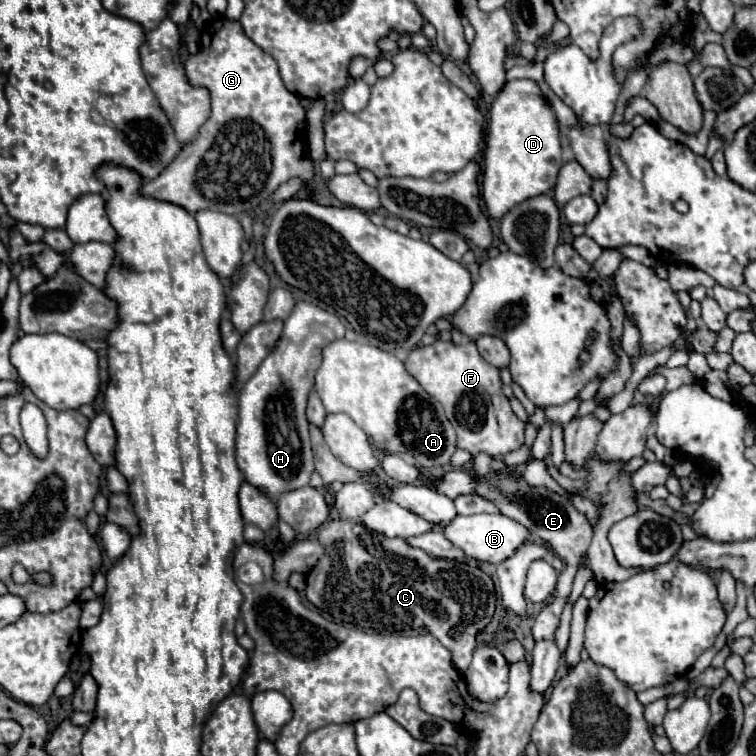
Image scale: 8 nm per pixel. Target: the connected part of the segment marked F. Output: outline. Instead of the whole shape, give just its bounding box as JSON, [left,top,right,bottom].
[404,341,524,457]

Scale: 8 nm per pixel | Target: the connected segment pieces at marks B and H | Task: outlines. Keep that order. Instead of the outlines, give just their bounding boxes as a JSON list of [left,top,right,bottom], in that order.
[[444,513,530,565],[236,301,344,501]]

